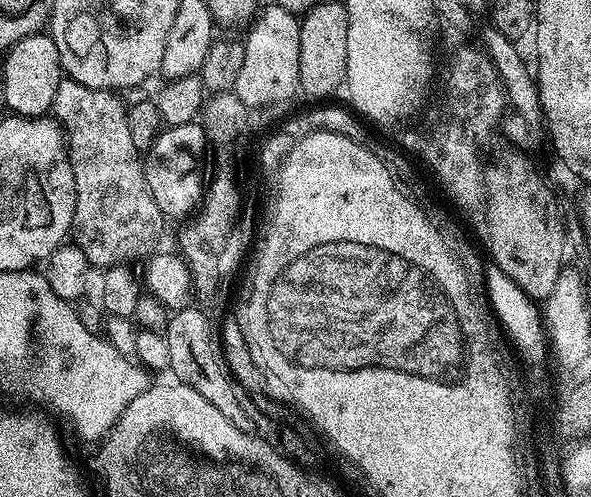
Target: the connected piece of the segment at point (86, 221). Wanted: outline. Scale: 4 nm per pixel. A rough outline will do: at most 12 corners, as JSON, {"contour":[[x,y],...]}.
{"contour":[[63,79],[72,244],[144,262],[167,224],[116,92]]}

